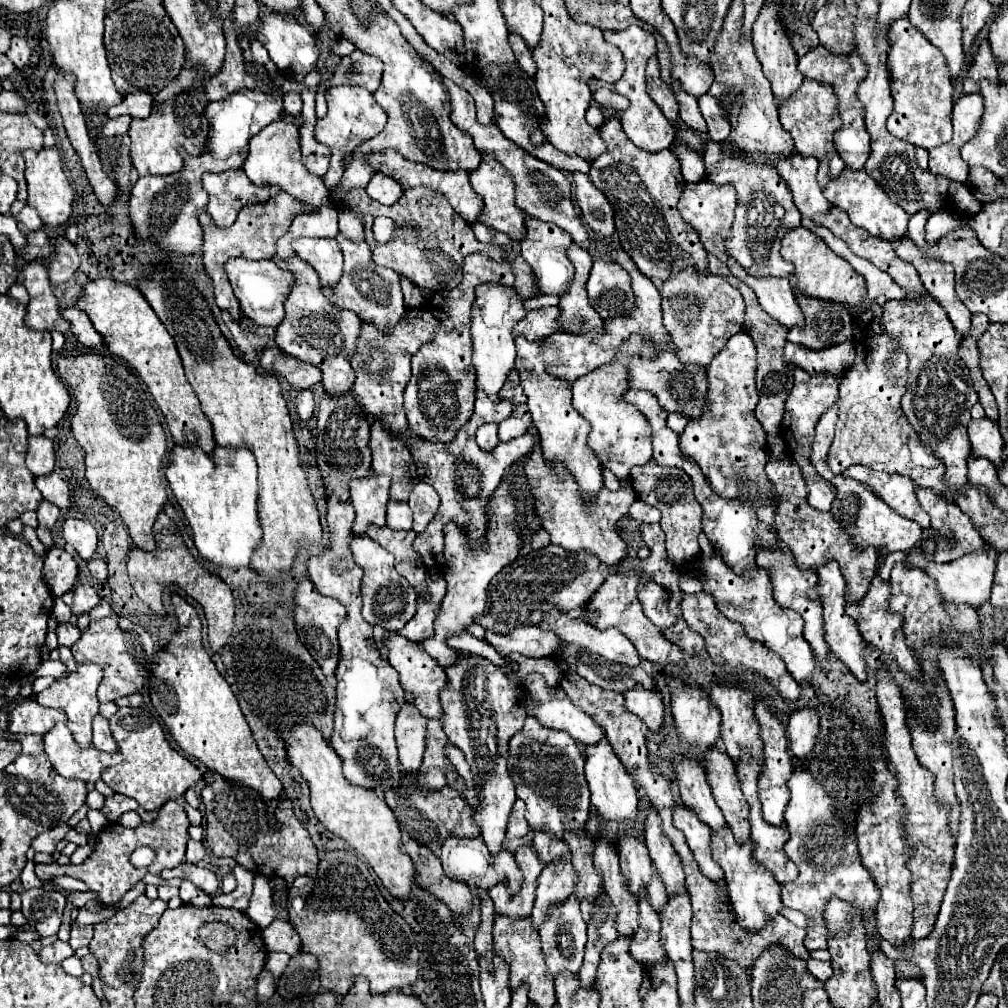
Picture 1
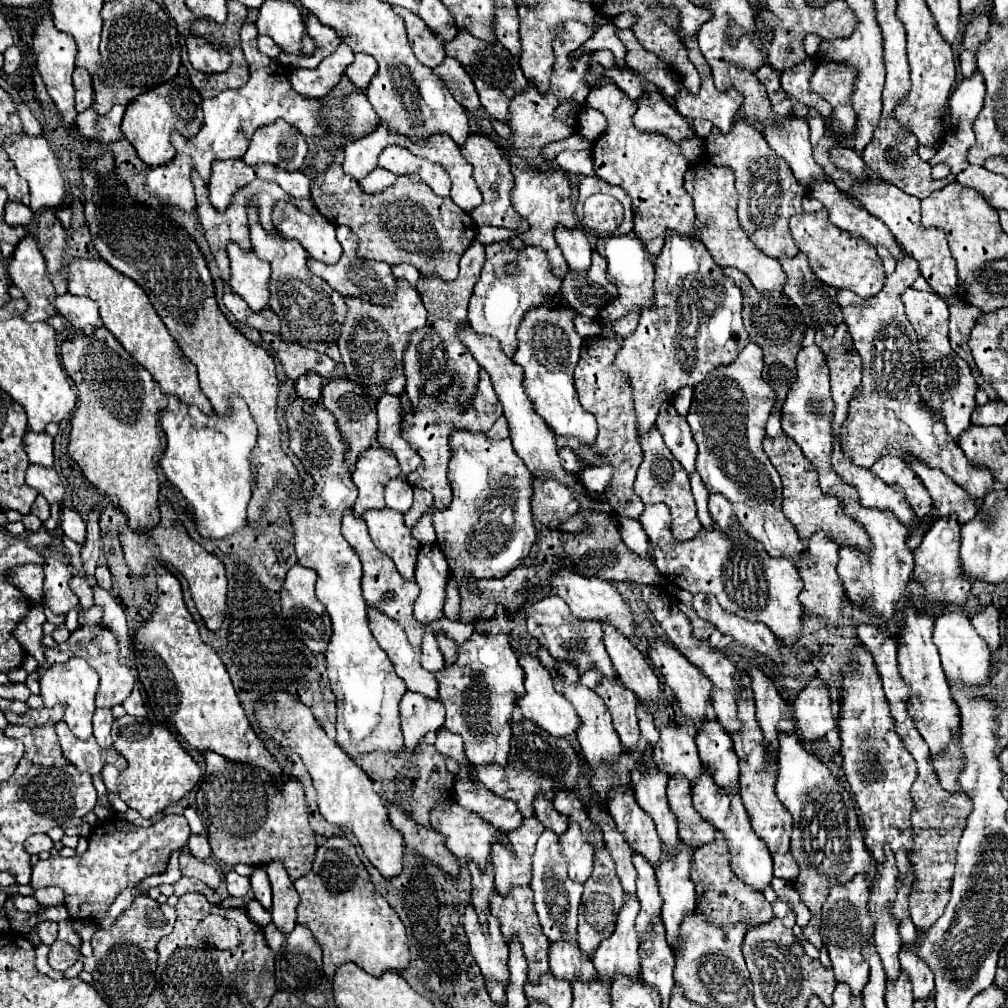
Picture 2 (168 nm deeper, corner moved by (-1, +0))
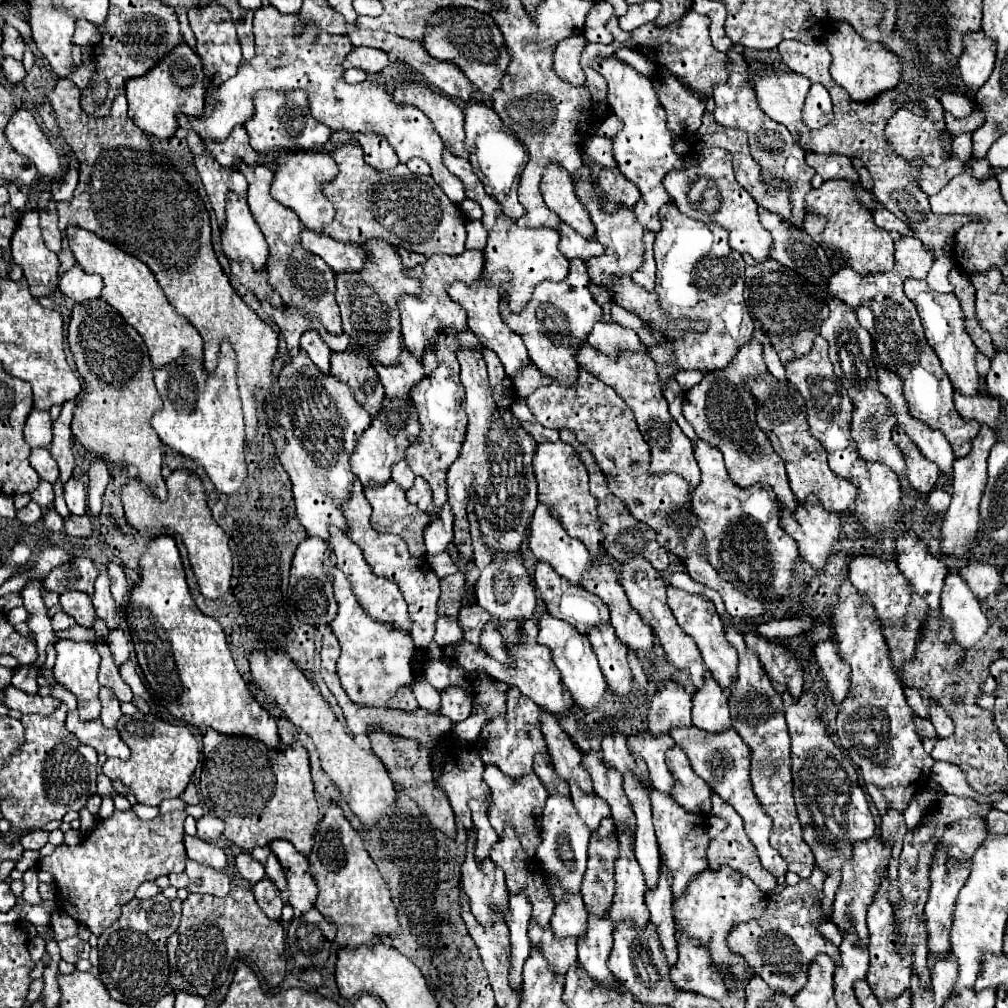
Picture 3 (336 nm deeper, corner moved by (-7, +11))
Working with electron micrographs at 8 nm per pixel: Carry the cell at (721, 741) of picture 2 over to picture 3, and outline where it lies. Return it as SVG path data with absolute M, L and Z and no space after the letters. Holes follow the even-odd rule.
M709 670L705 672L703 688L693 694L693 724L709 732L721 732L731 728L727 696Z

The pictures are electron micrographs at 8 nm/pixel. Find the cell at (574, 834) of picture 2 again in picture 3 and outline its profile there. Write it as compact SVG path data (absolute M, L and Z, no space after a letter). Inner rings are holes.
M569 780L571 786L571 798L575 802L575 808L581 816L581 820L587 824L587 828L591 828L591 832L599 826L599 822L611 814L611 810L607 808L607 802L603 802L603 798L599 798L597 794L587 794L583 792L575 780Z

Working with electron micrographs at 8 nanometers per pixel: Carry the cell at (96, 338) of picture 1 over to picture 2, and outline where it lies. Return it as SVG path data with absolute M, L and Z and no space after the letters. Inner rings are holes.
M65 293L65 295L57 297L53 305L79 331L89 333L101 325L97 305L87 297L75 297L71 293Z

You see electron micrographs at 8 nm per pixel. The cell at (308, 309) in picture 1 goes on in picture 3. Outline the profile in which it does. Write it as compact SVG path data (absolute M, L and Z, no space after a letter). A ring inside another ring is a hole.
M235 160L237 170L247 178L249 190L247 190L247 202L249 210L259 224L267 244L269 244L269 256L267 256L267 270L269 270L269 282L271 286L281 294L283 304L291 304L295 308L303 308L307 312L315 312L315 316L321 318L321 324L329 330L339 334L341 332L341 316L339 316L339 306L335 302L335 272L327 268L327 264L307 252L301 246L301 220L291 208L285 208L279 204L271 194L271 180L273 180L273 170L269 166L247 166L243 160Z

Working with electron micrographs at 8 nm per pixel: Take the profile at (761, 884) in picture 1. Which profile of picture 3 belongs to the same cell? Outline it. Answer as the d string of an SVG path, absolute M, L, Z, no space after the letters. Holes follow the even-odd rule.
M697 726L671 728L669 736L675 740L675 744L679 744L687 752L695 774L701 776L711 786L711 790L717 792L725 802L729 802L737 810L737 814L743 818L745 832L747 832L749 840L753 842L753 846L757 848L757 854L761 858L763 868L767 868L773 876L783 876L787 872L787 864L779 856L779 852L769 844L769 834L771 834L773 822L763 812L763 808L761 808L761 804L751 788L751 782L749 782L751 752L747 750L747 744L741 740L741 736L731 728L725 732L707 732L707 730L701 730Z

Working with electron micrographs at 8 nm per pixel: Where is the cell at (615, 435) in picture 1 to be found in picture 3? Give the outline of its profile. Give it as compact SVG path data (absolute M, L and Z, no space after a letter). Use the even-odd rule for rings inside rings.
M665 204L659 210L661 230L655 238L655 262L657 262L657 284L661 308L673 320L679 318L699 318L709 322L707 334L679 332L675 324L669 324L665 334L655 332L655 338L663 344L657 348L647 348L647 354L657 362L657 372L661 386L675 368L695 368L701 372L725 368L737 350L751 340L753 320L743 300L745 284L745 262L739 252L731 250L727 244L727 230L719 224L705 224L693 220L679 212L675 204Z

